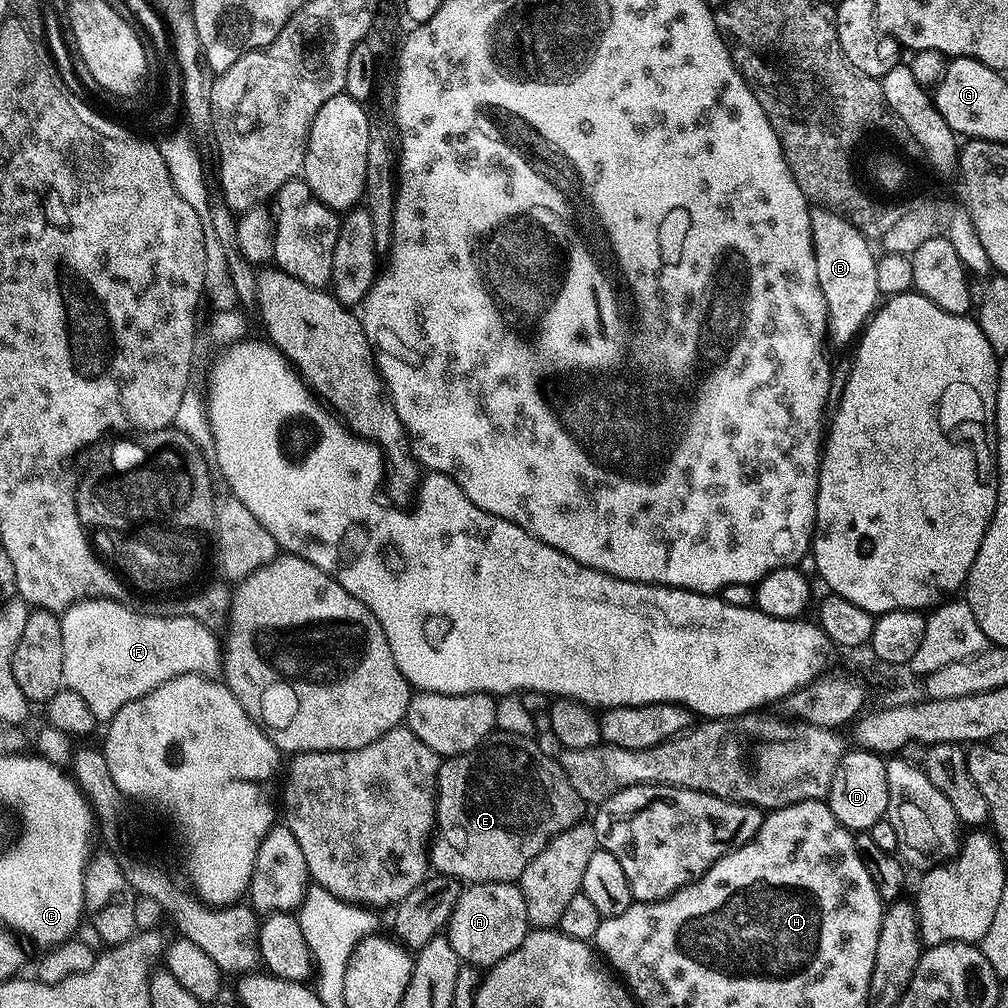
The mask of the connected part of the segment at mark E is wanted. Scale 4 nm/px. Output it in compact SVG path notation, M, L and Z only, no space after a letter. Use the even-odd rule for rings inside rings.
M497 731L495 734L483 740L474 750L463 752L457 756L449 756L441 763L440 773L436 775L436 822L434 835L430 840L430 864L439 875L450 876L457 882L468 884L491 884L493 882L516 882L519 881L522 870L532 861L555 836L562 834L570 826L581 823L580 816L586 809L586 801L580 797L578 790L570 786L570 778L562 770L559 759L552 759L542 754L537 741L526 736L515 736Z

